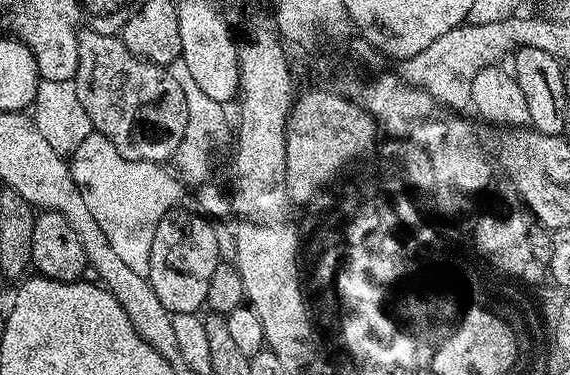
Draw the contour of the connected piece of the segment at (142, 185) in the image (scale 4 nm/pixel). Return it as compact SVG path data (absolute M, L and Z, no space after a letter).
M95 131L83 140L69 161L70 172L83 195L83 202L114 247L115 254L135 274L147 278L155 226L159 226L168 212L186 203L186 185L172 171L169 173L165 164L123 158L105 135Z

